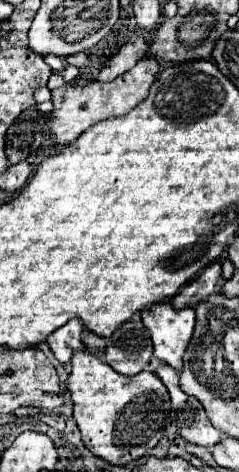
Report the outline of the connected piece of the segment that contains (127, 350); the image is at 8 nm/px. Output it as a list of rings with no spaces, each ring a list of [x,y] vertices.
[[[128,320],[114,334],[114,342],[106,344],[104,360],[120,374],[134,376],[142,372],[152,358],[152,340],[142,322]]]

